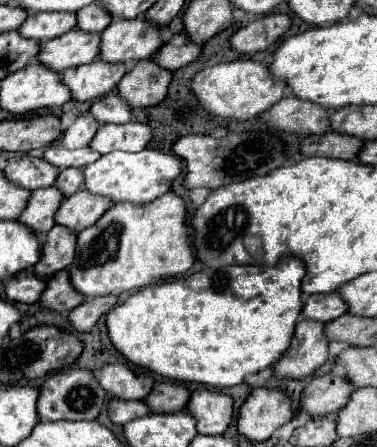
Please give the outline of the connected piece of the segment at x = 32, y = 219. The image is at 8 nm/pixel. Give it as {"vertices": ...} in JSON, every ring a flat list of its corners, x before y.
{"vertices":[[55,186,33,190,27,202,27,208,17,218,23,226,27,226,31,232,45,236,49,228,53,228,53,216,61,204,63,196]]}

